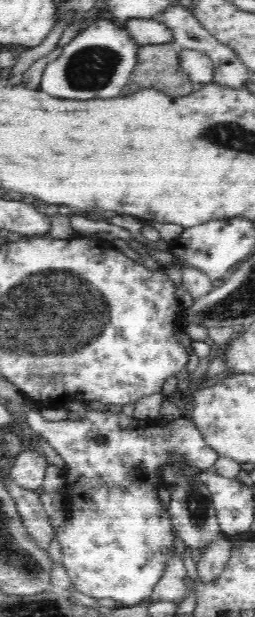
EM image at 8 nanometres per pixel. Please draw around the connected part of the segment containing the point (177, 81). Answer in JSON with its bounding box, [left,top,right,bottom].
[131,43,196,97]

